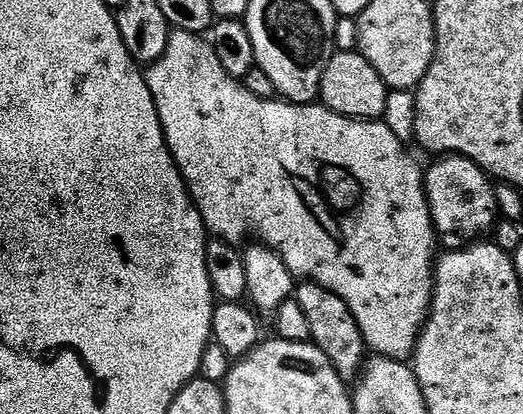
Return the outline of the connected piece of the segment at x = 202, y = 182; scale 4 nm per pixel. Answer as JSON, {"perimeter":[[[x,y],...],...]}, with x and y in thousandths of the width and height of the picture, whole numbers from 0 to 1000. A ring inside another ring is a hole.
{"perimeter":[[[346,92],[340,106],[338,99],[337,104],[327,101],[314,130],[294,155],[283,157],[277,196],[289,217],[289,237],[296,237],[296,256],[308,287],[319,353],[327,362],[333,391],[338,394],[346,428],[354,432],[354,452],[361,459],[361,476],[377,495],[394,553],[409,572],[459,592],[468,558],[474,551],[486,551],[499,568],[493,570],[497,587],[512,589],[514,597],[526,601],[541,623],[541,633],[553,640],[562,669],[618,691],[641,710],[648,710],[648,720],[656,720],[656,729],[663,729],[671,758],[679,758],[679,778],[686,778],[686,797],[694,807],[700,833],[719,857],[769,874],[780,872],[795,853],[797,821],[805,812],[813,775],[820,771],[832,684],[832,616],[828,618],[832,553],[820,514],[820,481],[813,476],[809,406],[803,406],[774,370],[776,350],[763,331],[755,329],[734,295],[673,290],[662,280],[641,275],[633,263],[606,246],[556,251],[543,237],[518,242],[488,237],[488,227],[480,227],[480,217],[472,217],[459,191],[438,184],[434,169],[421,155],[413,121],[398,94],[379,94],[384,99],[379,101],[377,116],[361,116],[361,106],[354,97],[359,94]],[[323,135],[331,135],[331,155],[338,155],[338,174],[361,174],[361,164],[346,164],[346,155],[377,155],[377,193],[369,193],[369,203],[361,203],[361,213],[369,213],[369,222],[354,222],[354,213],[346,213],[346,203],[338,203],[338,174],[331,174],[331,155],[323,155]],[[637,452],[644,452],[644,464],[591,464],[597,454]]]}

